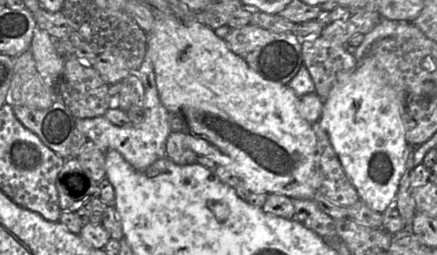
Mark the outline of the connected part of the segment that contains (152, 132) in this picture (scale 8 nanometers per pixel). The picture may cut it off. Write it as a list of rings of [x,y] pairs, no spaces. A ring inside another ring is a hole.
[[[147,48],[143,63],[136,71],[136,74],[145,87],[144,118],[140,124],[129,127],[119,127],[111,123],[106,116],[103,115],[94,118],[76,119],[76,128],[102,152],[106,153],[109,150],[116,150],[136,170],[145,171],[157,160],[166,158],[166,141],[172,132],[170,119],[173,114],[168,111],[160,100],[149,48]]]

